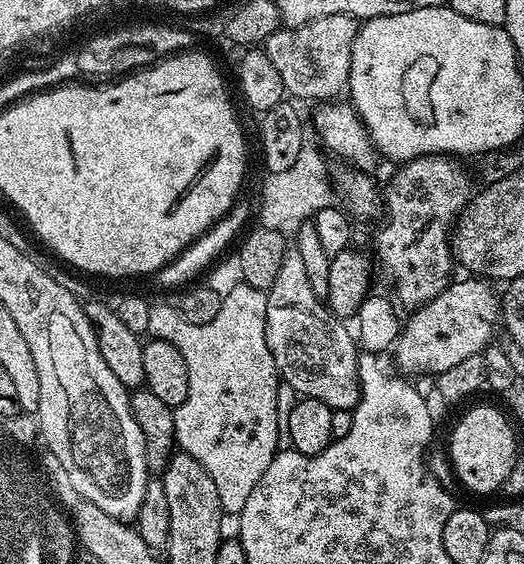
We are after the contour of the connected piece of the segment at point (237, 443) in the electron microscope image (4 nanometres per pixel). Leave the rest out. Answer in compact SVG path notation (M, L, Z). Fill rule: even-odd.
M237 283L229 293L227 291L223 294L218 315L210 323L205 323L201 326L194 326L193 323L184 321L181 318L179 308L175 304L158 305L156 303L152 305L152 310L150 311L147 336L157 341L174 343L174 347L178 347L178 351L182 351L182 359L186 359L186 372L190 374L190 388L186 399L172 410L172 414L174 415L174 431L176 432L176 445L183 452L194 455L194 459L198 459L198 463L202 463L202 467L206 467L206 475L210 475L210 479L214 479L214 487L218 487L220 508L225 514L232 513L232 515L238 515L242 511L242 507L246 507L246 499L250 499L250 491L254 491L254 487L258 487L258 479L262 479L266 467L270 467L270 463L276 458L278 452L276 444L282 441L282 409L280 413L280 389L282 390L282 382L280 374L276 372L274 355L270 355L270 347L266 343L267 302L268 294L265 290Z

